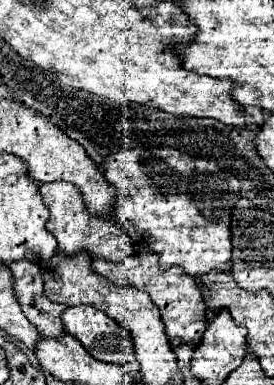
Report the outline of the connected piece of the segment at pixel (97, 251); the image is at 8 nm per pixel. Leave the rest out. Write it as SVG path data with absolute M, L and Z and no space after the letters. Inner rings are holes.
M55 181L55 183L39 185L39 191L41 191L45 205L49 207L49 213L51 213L49 221L47 221L47 229L57 239L61 253L75 257L81 251L87 251L89 255L93 255L97 259L111 261L111 263L119 263L131 255L131 241L129 241L127 233L121 229L121 225L117 225L111 219L93 217L85 209L81 191L75 185L65 183L65 181Z

